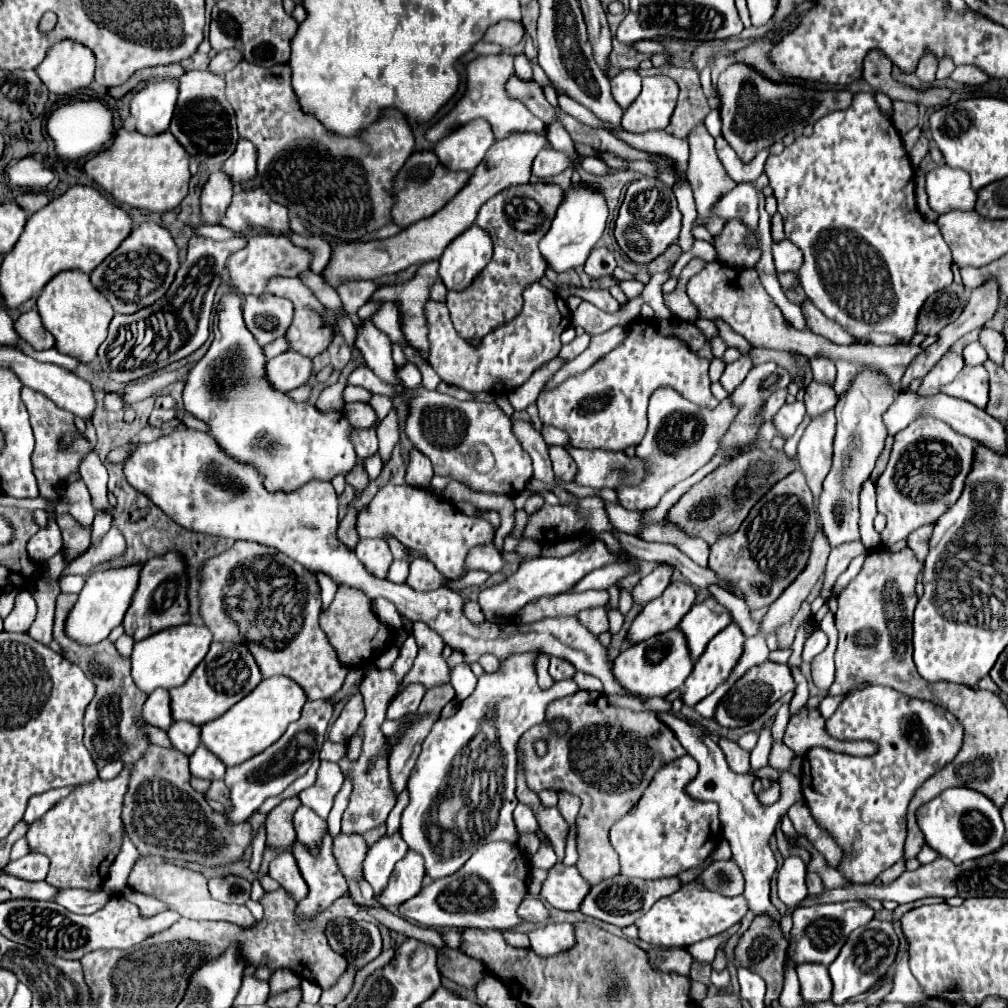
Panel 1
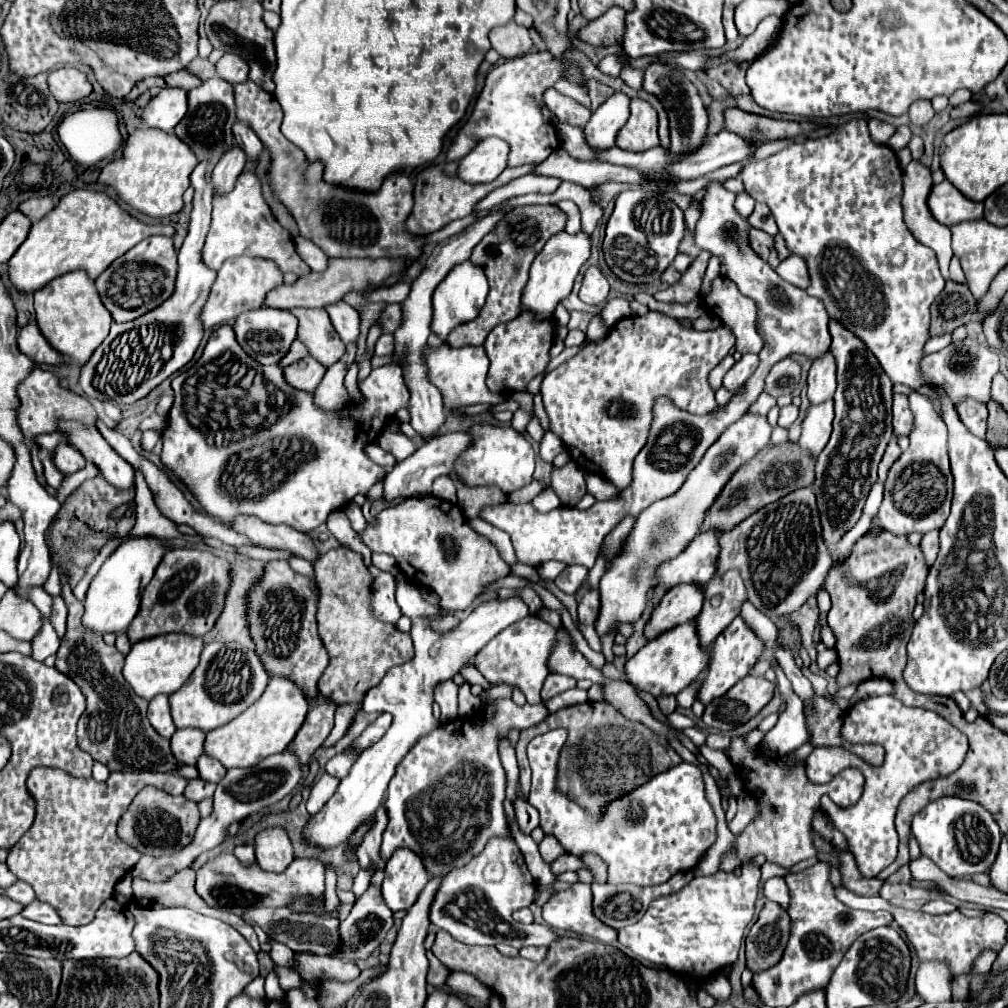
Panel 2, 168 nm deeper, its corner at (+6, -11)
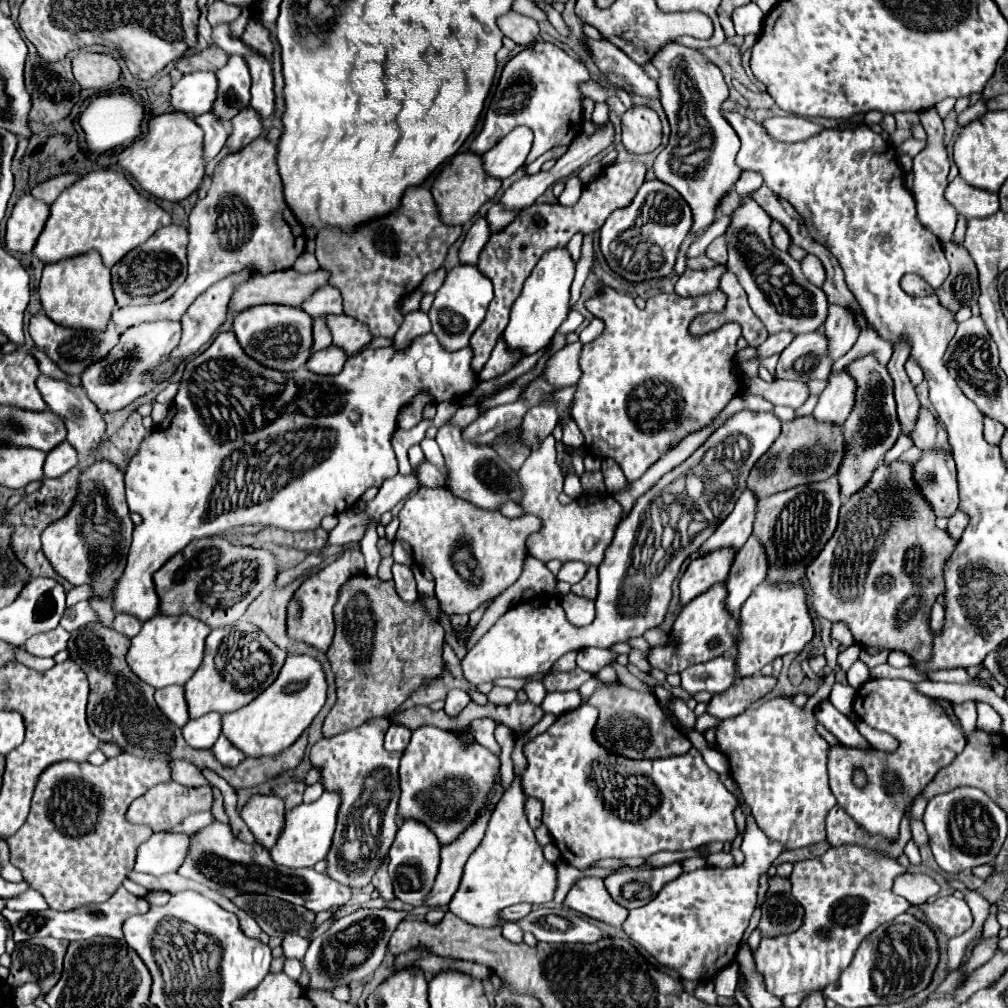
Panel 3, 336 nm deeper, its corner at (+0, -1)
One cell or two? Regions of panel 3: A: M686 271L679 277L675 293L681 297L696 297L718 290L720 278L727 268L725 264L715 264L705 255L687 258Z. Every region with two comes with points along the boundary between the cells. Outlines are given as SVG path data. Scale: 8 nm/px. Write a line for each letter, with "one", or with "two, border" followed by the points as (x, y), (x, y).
A: two, border (715, 264), (707, 268), (686, 270)

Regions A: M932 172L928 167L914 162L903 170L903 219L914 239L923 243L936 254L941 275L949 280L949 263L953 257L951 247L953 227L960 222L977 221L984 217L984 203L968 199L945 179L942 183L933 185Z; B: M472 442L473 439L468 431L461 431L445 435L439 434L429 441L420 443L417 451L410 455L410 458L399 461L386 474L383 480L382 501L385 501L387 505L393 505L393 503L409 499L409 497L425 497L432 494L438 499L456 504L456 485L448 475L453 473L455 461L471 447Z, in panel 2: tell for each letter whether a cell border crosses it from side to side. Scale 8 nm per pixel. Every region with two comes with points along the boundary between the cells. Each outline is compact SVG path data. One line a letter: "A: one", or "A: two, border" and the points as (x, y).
A: two, border (933, 185), (928, 195), (927, 207), (930, 213), (948, 228)
B: two, border (447, 475), (440, 475), (431, 484), (432, 493)

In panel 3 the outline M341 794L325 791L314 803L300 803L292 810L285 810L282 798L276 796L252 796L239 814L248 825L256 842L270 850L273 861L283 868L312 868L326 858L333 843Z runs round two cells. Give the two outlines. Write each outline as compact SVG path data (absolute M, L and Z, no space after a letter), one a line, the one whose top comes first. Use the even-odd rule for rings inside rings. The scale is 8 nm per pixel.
M325 791L314 803L300 803L288 810L281 837L269 851L273 861L283 868L312 868L326 858L333 843L337 824L337 813L341 805L341 794Z
M259 794L252 796L248 803L239 809L242 820L252 831L256 842L268 850L271 850L281 837L286 813L282 798Z

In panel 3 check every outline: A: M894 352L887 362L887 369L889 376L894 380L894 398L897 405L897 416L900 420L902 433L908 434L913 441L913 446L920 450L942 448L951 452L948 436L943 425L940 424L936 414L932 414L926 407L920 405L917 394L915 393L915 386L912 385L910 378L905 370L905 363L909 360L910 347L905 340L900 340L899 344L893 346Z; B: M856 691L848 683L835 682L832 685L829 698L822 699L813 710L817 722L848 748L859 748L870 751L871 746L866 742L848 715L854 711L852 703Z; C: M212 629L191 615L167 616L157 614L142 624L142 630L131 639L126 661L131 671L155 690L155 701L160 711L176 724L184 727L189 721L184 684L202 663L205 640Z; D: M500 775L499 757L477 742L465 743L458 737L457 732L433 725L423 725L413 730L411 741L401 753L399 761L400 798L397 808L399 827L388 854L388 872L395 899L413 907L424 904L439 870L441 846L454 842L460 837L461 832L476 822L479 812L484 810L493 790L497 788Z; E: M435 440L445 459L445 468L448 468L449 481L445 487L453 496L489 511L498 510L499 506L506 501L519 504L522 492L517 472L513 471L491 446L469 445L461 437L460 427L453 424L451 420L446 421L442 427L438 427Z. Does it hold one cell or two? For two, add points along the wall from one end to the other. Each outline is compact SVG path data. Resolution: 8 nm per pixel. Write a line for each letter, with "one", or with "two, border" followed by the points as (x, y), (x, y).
A: two, border (921, 406), (918, 409), (914, 426), (909, 434)
B: two, border (829, 698), (837, 708), (847, 717)
C: two, border (182, 686), (179, 684), (169, 684), (155, 690)
D: two, border (399, 824), (407, 819), (419, 820), (431, 830), (441, 845)
E: one

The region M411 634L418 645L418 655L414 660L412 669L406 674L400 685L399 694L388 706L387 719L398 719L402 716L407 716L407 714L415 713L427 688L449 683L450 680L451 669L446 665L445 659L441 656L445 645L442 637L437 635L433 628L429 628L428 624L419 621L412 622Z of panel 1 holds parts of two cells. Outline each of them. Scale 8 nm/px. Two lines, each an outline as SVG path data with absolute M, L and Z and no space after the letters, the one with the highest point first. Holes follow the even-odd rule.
M419 621L412 622L411 634L418 645L418 655L399 691L411 683L424 684L426 689L449 683L451 669L441 656L445 645L442 637L433 628L429 628L428 624Z
M407 684L388 706L386 718L398 719L407 716L407 714L415 713L426 690L424 684Z

